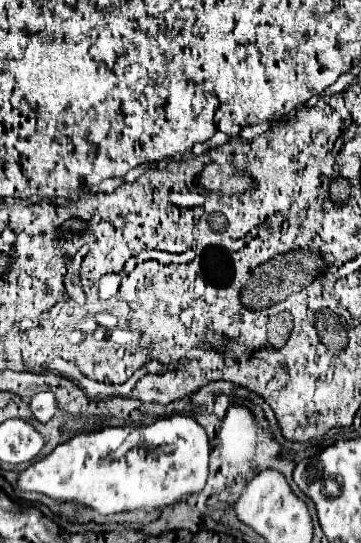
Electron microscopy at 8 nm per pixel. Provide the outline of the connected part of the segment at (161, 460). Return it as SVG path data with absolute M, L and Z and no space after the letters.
M191 416L161 418L151 426L113 426L85 432L17 474L21 490L39 492L57 504L93 508L99 514L165 508L197 494L207 480L209 440Z

